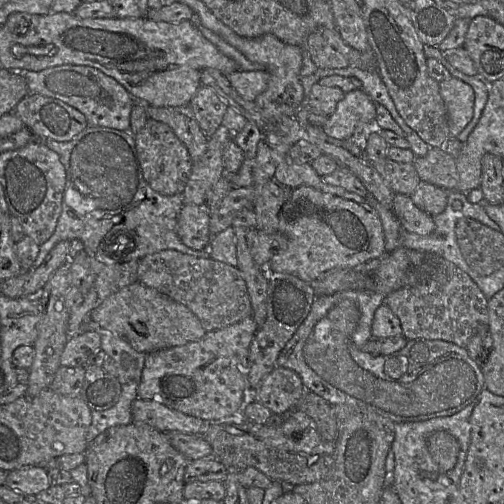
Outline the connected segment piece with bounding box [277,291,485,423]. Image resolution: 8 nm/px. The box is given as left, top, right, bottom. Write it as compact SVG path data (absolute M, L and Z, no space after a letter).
M341 291L329 296L317 296L309 315L280 352L277 359L278 367L289 368L297 372L306 390L321 396L333 406L345 404L360 407L386 417L394 423L418 422L437 417L451 416L461 411L466 406L474 404L480 393L485 389L485 382L481 366L468 355L466 348L442 340L408 340L406 346L402 350L390 355L373 357L369 353L363 351L363 346L372 338L374 314L376 310L384 304L384 298L385 296L382 294L368 291Z

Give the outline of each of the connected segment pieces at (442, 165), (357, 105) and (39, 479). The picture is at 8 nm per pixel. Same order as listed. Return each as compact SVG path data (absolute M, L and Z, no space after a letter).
M431 148L425 156L417 156L412 163L421 182L456 190L459 174L456 160L440 148Z
M362 89L347 92L323 130L337 141L349 140L358 127L375 121L376 105Z
M34 465L7 472L5 485L29 495L38 495L52 485L49 469L44 465Z

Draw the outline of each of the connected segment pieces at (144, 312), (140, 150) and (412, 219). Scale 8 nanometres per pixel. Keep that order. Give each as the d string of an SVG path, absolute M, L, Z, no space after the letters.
M140 282L130 284L105 300L100 301L91 310L89 317L97 322L102 330L110 331L124 338L136 351L146 354L198 341L206 334L206 330L203 328L200 320L186 306Z
M148 119L143 128L134 135L135 145L143 177L157 193L173 196L184 191L193 167L186 146L165 123Z
M395 194L392 211L401 226L410 233L425 236L435 230L433 217L418 208L409 196Z

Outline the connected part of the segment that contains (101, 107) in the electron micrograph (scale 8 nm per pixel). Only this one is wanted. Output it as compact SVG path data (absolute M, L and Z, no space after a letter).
M65 64L46 68L41 71L20 72L27 81L29 94L38 94L58 99L79 110L87 119L89 127L109 127L116 130L129 131L130 114L136 100L115 79L90 66Z

